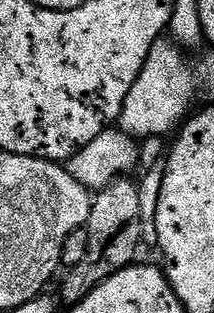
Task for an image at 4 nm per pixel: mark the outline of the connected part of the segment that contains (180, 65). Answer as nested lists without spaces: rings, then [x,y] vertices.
[[[163,37],[157,39],[148,53],[148,61],[144,61],[144,69],[140,69],[140,77],[136,77],[136,85],[132,85],[132,93],[128,93],[128,101],[124,101],[122,118],[120,120],[121,130],[135,140],[143,141],[139,148],[139,168],[150,171],[138,183],[138,192],[140,193],[140,233],[142,234],[143,244],[151,249],[158,246],[158,234],[156,233],[156,205],[160,205],[160,185],[164,181],[164,170],[158,169],[166,155],[166,144],[158,137],[153,135],[166,135],[170,130],[173,132],[191,114],[190,106],[194,103],[194,90],[198,83],[194,80],[194,71],[190,68],[188,60],[182,56],[182,51],[174,43],[169,43],[169,38]]]

